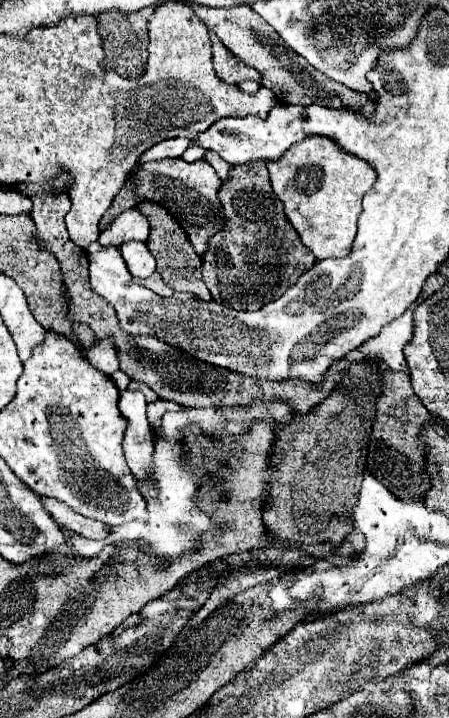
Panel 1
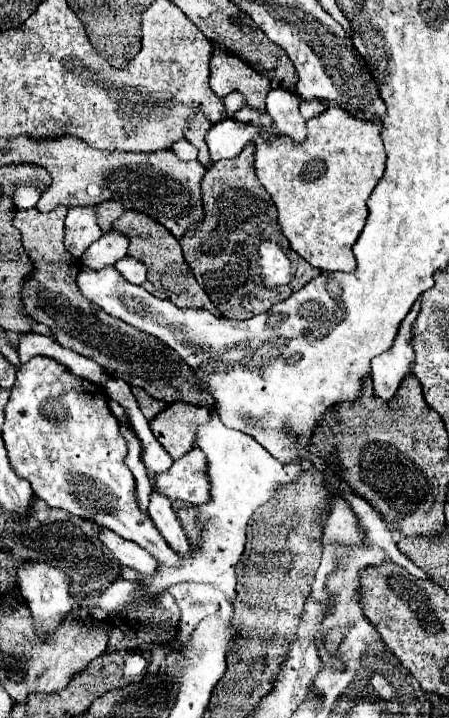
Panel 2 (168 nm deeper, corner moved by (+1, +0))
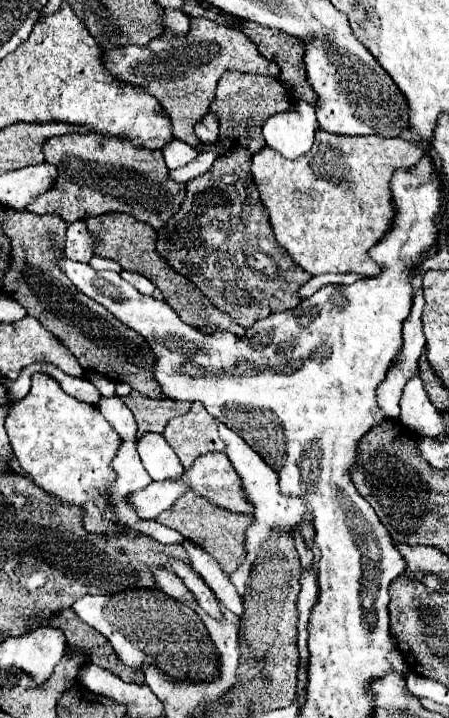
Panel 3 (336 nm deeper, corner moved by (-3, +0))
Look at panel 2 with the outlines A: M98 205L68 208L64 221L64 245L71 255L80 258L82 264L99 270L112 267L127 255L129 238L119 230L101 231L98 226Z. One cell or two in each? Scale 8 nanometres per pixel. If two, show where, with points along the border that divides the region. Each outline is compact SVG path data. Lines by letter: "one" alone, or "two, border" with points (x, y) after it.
A: two, border (103, 232), (91, 244), (80, 257)

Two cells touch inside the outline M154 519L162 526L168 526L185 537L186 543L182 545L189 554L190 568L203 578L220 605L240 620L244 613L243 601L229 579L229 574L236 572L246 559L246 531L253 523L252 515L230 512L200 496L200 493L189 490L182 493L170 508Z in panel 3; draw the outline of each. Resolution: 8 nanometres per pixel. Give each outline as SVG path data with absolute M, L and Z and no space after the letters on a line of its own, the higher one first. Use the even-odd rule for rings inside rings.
M189 490L182 493L170 508L154 519L162 526L168 526L181 533L186 540L203 548L203 551L207 551L228 575L236 572L246 559L246 531L247 527L253 523L253 517L250 514L230 512L226 508L213 504L206 497L200 496L200 493Z
M186 540L186 543L182 545L189 554L190 568L193 568L194 572L203 578L204 583L208 588L211 588L220 605L240 620L244 613L243 601L229 579L229 575L223 572L217 560L214 560L207 551L203 551L203 548L197 544Z

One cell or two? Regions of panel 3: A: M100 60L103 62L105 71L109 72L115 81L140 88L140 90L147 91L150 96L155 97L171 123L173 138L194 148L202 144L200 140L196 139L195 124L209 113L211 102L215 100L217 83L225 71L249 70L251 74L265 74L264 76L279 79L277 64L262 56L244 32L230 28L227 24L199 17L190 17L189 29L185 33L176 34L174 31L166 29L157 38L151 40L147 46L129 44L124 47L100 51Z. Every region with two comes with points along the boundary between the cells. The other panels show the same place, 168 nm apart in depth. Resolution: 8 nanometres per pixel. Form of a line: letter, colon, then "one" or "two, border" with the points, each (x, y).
A: one

